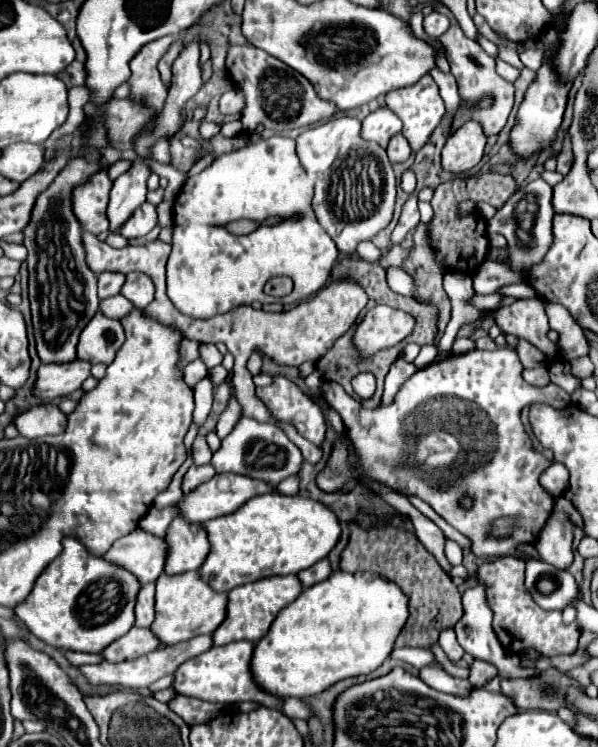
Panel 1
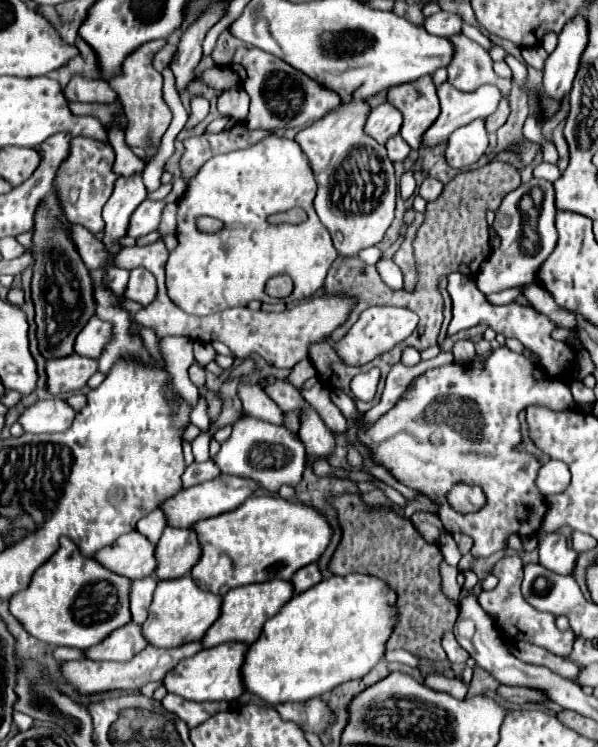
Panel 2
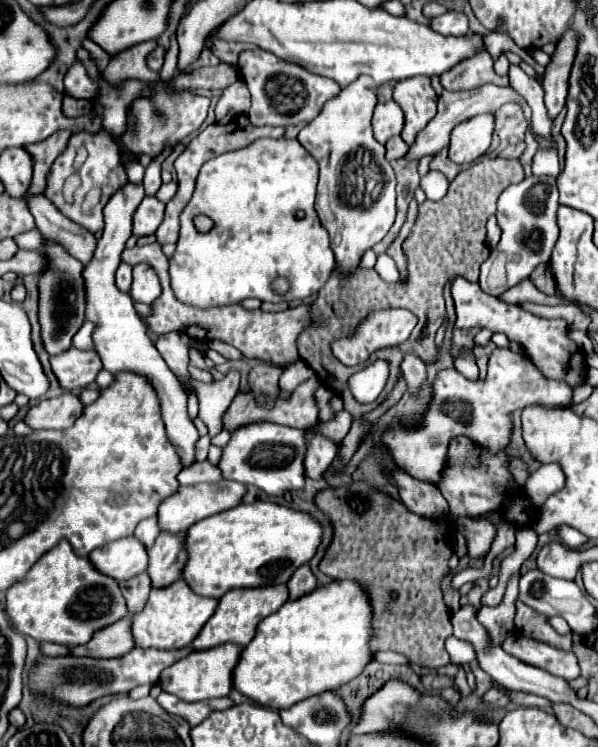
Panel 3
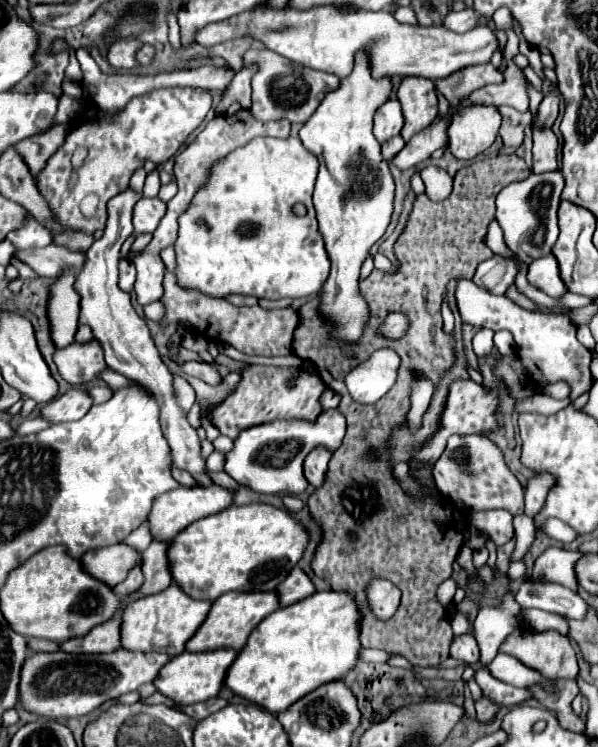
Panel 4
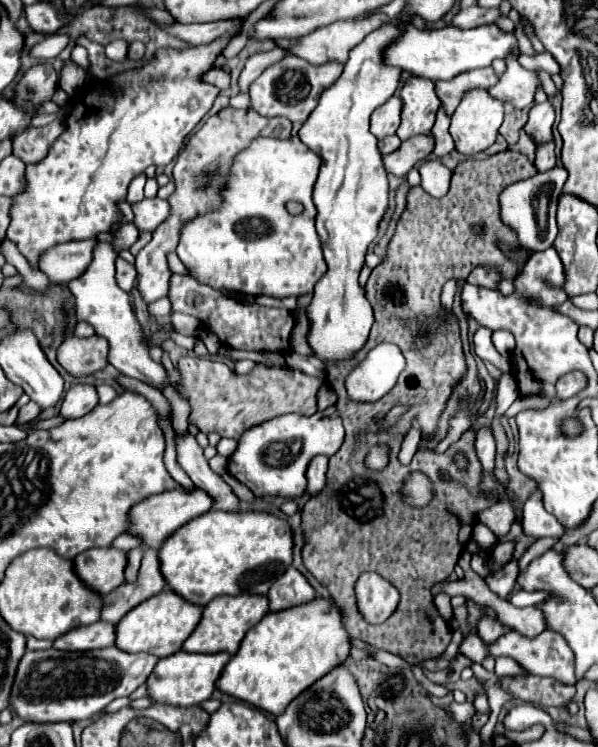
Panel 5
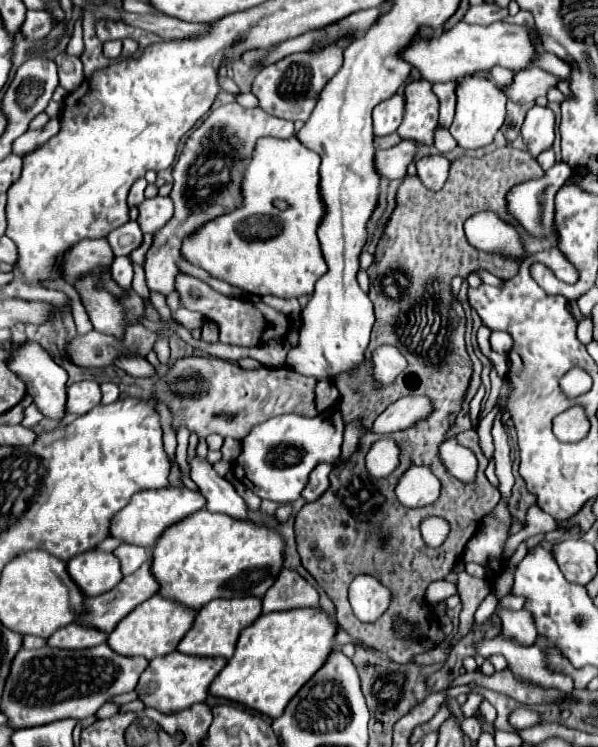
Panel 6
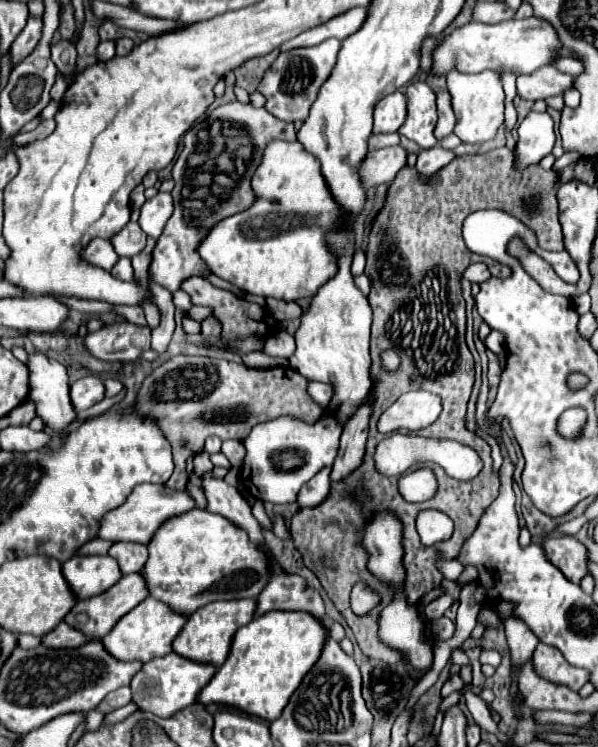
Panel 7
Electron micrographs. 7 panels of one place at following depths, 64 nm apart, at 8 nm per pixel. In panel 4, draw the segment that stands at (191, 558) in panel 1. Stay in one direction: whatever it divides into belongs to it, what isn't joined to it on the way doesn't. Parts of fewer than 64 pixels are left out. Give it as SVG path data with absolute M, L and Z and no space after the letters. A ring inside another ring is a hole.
M154 540L148 550L142 552L144 556L144 564L142 564L142 572L144 572L144 586L140 588L138 594L130 596L130 600L136 600L140 596L146 594L156 594L166 590L172 584L172 574L170 574L170 558L168 558L168 548L170 542L162 542L162 540Z

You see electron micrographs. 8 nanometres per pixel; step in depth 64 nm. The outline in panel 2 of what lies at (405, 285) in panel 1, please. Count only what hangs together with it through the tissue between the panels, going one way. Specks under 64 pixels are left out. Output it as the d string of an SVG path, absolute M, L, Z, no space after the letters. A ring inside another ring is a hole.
M380 260L378 262L378 270L380 270L382 280L388 282L390 288L396 288L396 290L402 290L404 288L404 276L402 276L400 268L392 260Z

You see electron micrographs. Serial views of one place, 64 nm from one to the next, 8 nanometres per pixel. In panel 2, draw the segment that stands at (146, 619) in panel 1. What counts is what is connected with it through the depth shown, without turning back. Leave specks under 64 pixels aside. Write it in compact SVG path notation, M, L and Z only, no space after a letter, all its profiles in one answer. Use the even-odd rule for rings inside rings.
M154 578L148 580L134 580L132 582L132 596L130 596L130 610L132 610L132 620L136 624L144 624L148 618L148 608L152 604L152 594L154 594L156 582Z

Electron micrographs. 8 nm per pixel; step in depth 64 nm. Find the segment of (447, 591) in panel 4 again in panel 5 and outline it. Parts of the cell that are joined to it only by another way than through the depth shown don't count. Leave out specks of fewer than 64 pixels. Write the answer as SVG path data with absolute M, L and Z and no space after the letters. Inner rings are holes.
M439 594L434 598L434 604L436 605L438 612L440 612L440 615L445 620L451 620L453 617L453 608L450 600L451 597L445 594Z

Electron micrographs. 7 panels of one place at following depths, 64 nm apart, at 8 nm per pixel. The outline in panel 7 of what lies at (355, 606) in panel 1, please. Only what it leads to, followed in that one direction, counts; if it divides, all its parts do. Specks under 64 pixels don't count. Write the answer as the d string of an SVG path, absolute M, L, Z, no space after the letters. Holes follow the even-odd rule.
M266 612L242 626L234 640L228 660L218 668L210 684L200 692L200 704L226 704L262 720L276 720L288 704L302 678L318 662L326 644L328 630L308 612Z

